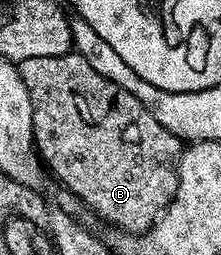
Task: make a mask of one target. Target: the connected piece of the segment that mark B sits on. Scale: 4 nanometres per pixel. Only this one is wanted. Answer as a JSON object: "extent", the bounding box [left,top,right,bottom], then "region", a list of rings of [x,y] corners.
{"extent":[17,50,184,234],"region":[[[73,50],[62,57],[28,58],[26,61],[19,63],[17,69],[24,86],[28,90],[28,98],[32,102],[34,147],[39,157],[44,161],[45,167],[49,171],[50,168],[54,171],[55,178],[76,199],[83,200],[100,219],[107,220],[111,224],[109,226],[111,229],[131,234],[147,232],[174,198],[176,186],[178,185],[176,161],[184,147],[183,141],[179,140],[177,136],[173,136],[168,130],[164,130],[164,126],[160,126],[160,122],[156,122],[156,118],[152,118],[152,114],[148,114],[145,106],[136,98],[132,98],[132,94],[128,94],[128,90],[124,90],[120,86],[116,86],[116,82],[104,78],[104,74],[96,74],[96,70],[92,70],[92,66],[88,66],[88,62],[84,62],[84,58]]]}

